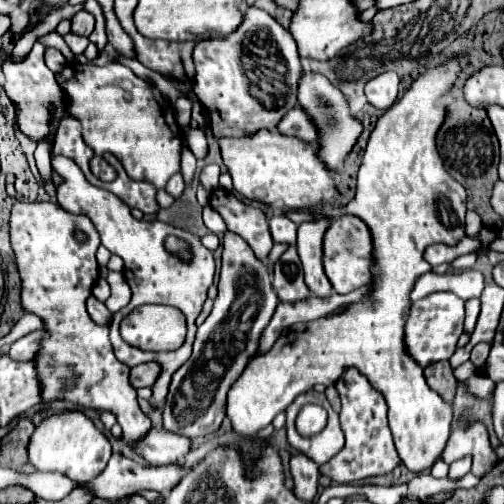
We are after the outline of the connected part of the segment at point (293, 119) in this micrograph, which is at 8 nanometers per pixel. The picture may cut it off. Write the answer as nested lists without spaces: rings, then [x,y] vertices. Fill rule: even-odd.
[[[293,107],[283,119],[281,123],[277,125],[277,129],[285,135],[297,135],[301,137],[303,141],[315,141],[319,139],[319,133],[317,133],[317,127],[313,125],[313,121],[309,119],[309,115],[301,109],[301,107]]]

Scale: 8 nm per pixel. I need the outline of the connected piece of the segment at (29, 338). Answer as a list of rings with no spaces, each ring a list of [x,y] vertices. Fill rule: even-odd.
[[[33,331],[21,339],[13,342],[10,346],[9,355],[17,361],[31,361],[39,355],[41,349],[41,339],[45,337],[45,331]]]

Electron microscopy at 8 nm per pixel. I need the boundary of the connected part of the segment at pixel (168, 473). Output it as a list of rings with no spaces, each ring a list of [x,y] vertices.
[[[113,453],[105,471],[87,483],[89,489],[93,489],[93,493],[101,499],[123,499],[129,497],[131,493],[143,491],[143,489],[155,489],[155,491],[163,491],[163,489],[173,489],[191,469],[185,469],[183,465],[167,465],[167,467],[153,467],[153,465],[145,465],[145,463],[137,463],[133,459],[127,459],[119,453]]]

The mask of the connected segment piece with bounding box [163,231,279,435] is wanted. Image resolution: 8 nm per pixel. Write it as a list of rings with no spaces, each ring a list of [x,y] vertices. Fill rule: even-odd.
[[[231,231],[223,241],[223,267],[219,277],[219,295],[215,307],[197,329],[193,343],[193,355],[181,365],[169,385],[163,409],[163,429],[177,435],[209,435],[215,433],[225,419],[227,391],[235,379],[243,373],[249,361],[259,351],[259,339],[269,325],[279,299],[271,287],[269,269],[249,249],[249,245]],[[223,351],[231,351],[229,363],[223,363]]]

